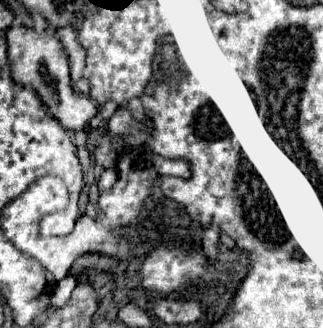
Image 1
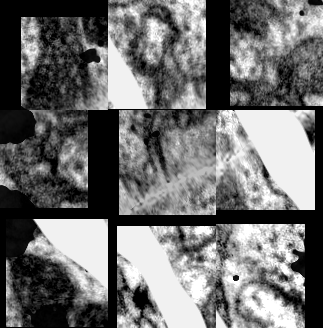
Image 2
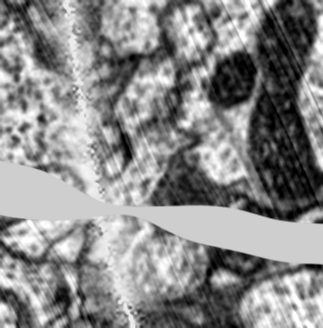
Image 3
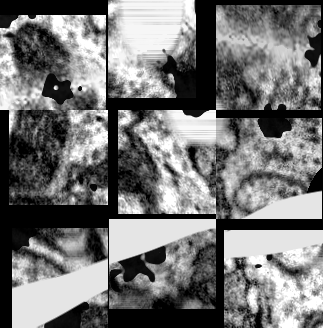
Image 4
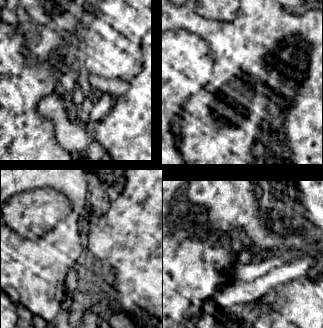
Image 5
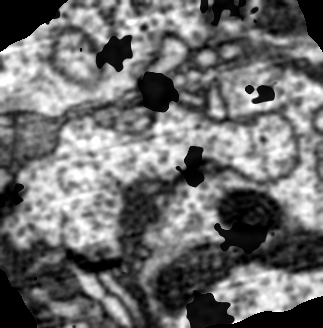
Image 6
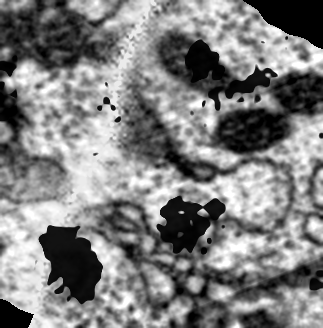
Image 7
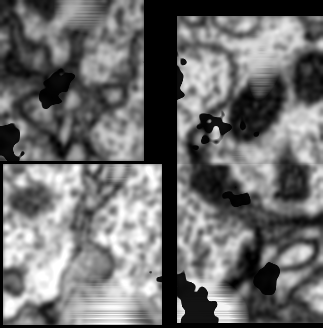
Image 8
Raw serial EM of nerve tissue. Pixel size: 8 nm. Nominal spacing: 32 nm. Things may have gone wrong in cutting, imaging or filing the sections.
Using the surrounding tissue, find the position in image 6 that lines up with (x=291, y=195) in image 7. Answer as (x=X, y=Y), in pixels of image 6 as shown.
(x=297, y=149)

